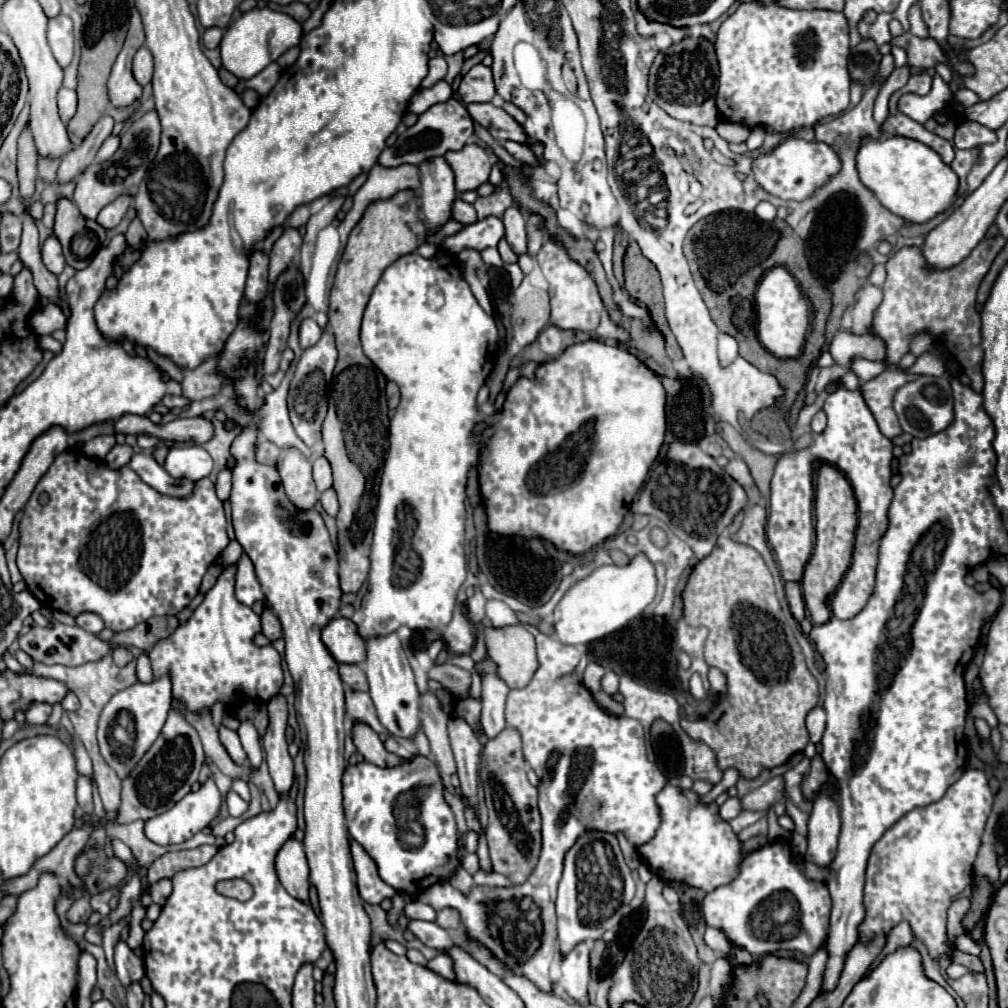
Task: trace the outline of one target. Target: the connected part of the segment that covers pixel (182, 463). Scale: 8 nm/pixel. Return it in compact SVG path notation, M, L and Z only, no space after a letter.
M174 446L166 456L164 468L174 478L190 478L192 482L196 482L200 478L206 478L212 472L212 456L202 446Z

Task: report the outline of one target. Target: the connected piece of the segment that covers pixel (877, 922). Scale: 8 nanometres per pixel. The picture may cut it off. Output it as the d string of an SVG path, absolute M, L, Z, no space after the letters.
M966 770L962 778L946 790L944 798L904 814L872 846L868 868L866 868L866 886L864 886L866 918L858 930L858 938L870 938L870 934L878 934L878 930L886 930L886 936L888 936L896 924L908 922L914 938L924 942L932 958L942 960L948 952L952 952L948 930L946 930L946 912L952 900L966 886L972 884L972 864L976 860L976 852L980 846L980 836L984 832L986 820L992 812L992 802L994 802L994 796L990 792L986 774L982 770Z

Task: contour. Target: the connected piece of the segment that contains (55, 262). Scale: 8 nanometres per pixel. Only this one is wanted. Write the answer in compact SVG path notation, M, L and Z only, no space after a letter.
M50 234L42 244L42 262L52 274L60 274L64 270L64 258L62 258L62 246L54 234Z

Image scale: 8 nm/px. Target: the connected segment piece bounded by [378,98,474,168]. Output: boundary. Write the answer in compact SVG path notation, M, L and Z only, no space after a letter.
M450 98L442 104L434 104L424 114L420 114L418 122L404 132L398 134L398 140L392 148L384 148L384 152L378 158L378 164L382 166L400 166L400 164L420 164L434 156L444 156L448 150L460 150L470 136L474 134L474 122L464 108L464 104L456 98Z

